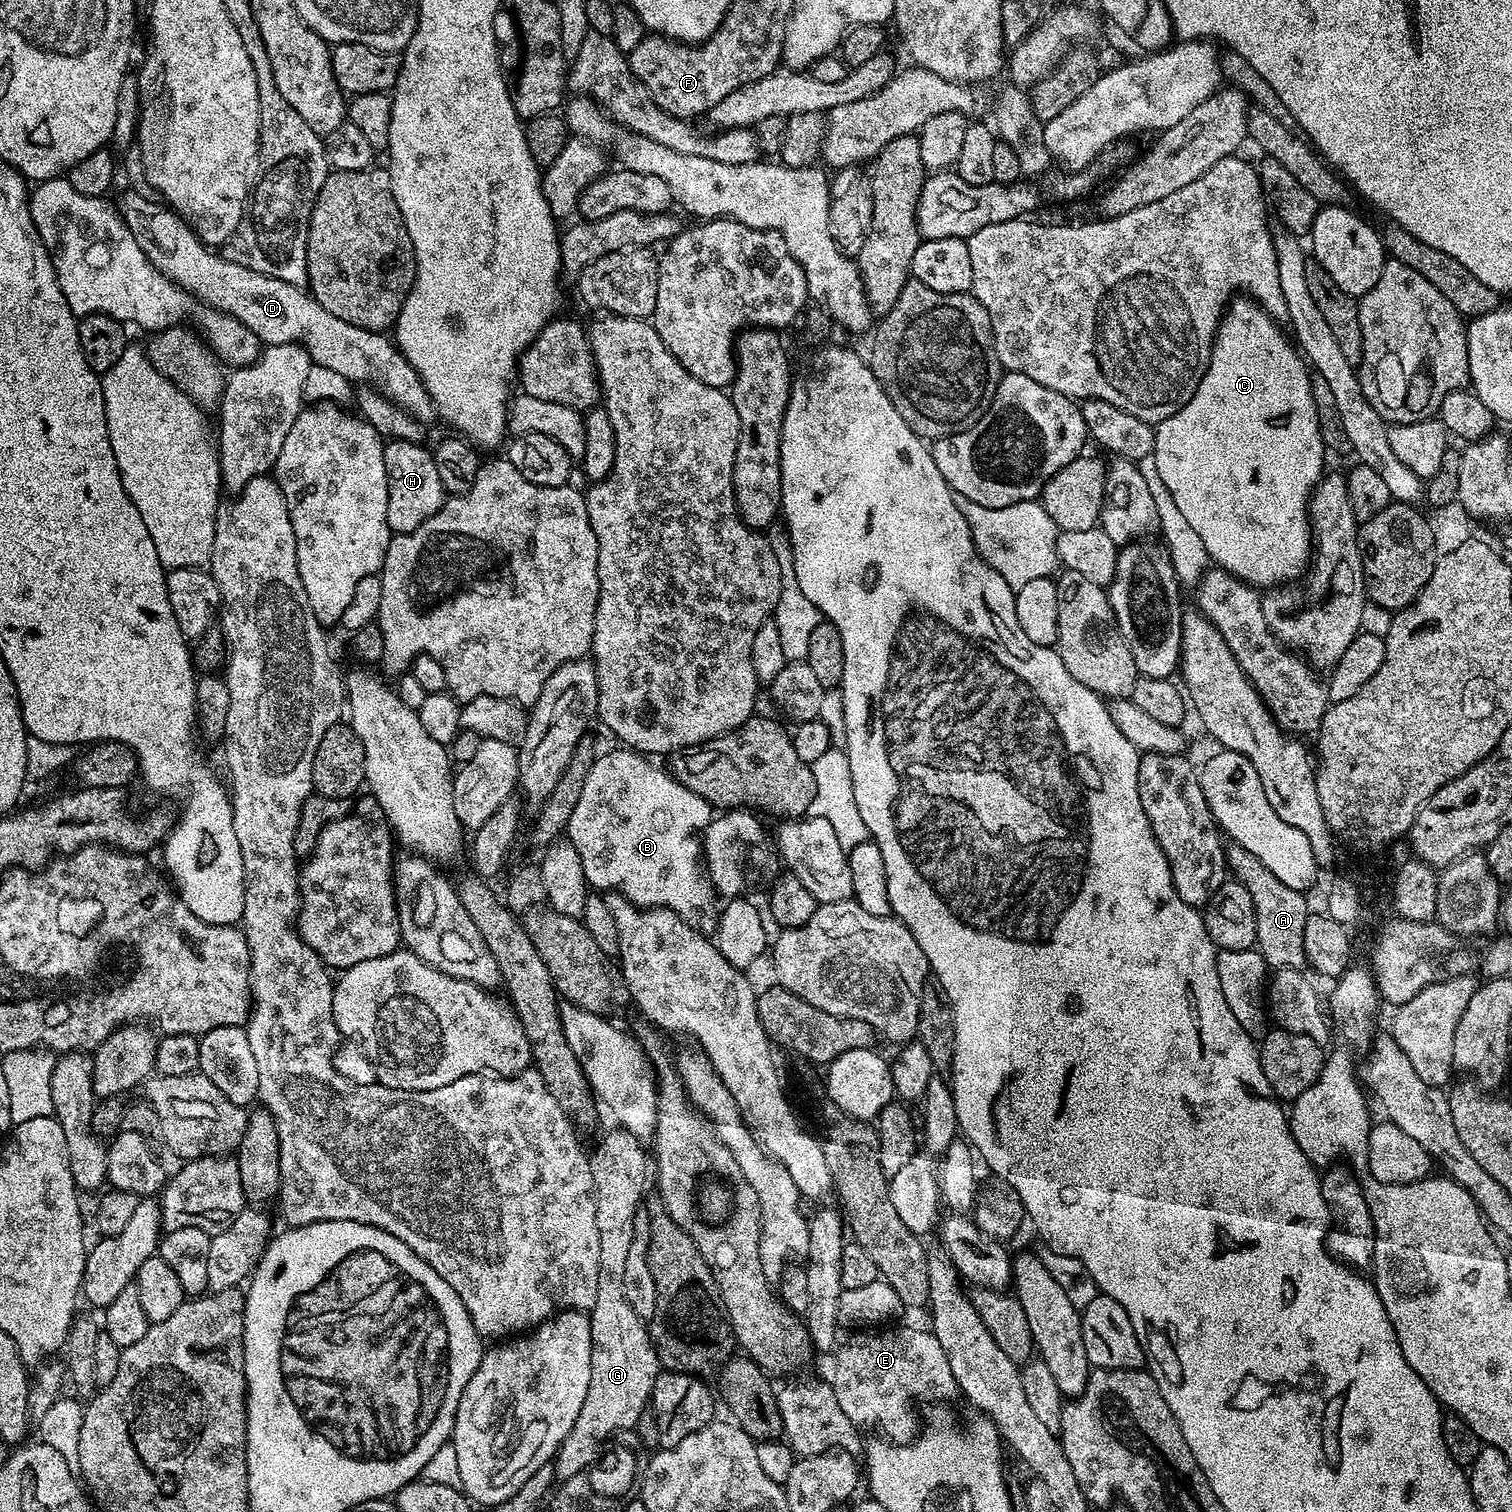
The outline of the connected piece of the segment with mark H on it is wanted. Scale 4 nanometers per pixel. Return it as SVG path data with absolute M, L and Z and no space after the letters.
M389 439L384 445L384 461L388 475L388 505L386 518L393 533L412 532L426 518L444 505L446 493L442 478L438 478L438 466L434 466L431 451L423 443L414 440Z

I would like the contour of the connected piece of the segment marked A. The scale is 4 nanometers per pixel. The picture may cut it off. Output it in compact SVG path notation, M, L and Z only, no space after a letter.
M1232 842L1227 845L1226 859L1228 862L1228 872L1233 876L1235 883L1246 886L1254 902L1256 910L1256 939L1259 951L1262 953L1269 969L1278 968L1298 968L1303 969L1308 963L1306 950L1304 949L1304 939L1306 938L1306 920L1310 915L1308 909L1307 895L1304 892L1294 890L1278 877L1259 859L1249 848L1244 847L1239 842Z

